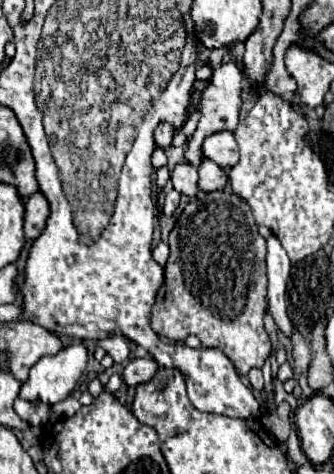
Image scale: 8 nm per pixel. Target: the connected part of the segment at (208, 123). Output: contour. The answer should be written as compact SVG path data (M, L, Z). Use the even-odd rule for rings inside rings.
M225 63L217 71L213 71L211 83L207 85L207 89L201 95L201 103L199 103L201 119L199 119L197 131L193 133L193 137L185 145L185 161L191 163L193 167L197 167L205 159L203 141L209 135L219 133L219 131L235 131L237 129L239 111L241 111L241 87L243 87L243 75L241 75L241 71L237 69L235 63Z

